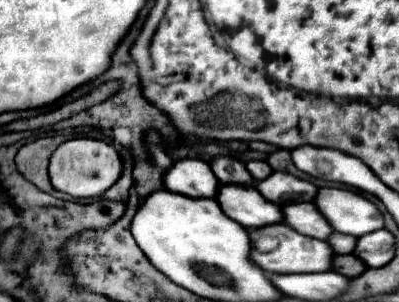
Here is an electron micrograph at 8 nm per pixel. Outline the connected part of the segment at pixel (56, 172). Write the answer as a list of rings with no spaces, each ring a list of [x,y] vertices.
[[[69,139],[59,145],[51,157],[49,177],[53,187],[73,197],[97,197],[107,191],[121,173],[121,161],[115,153],[101,153],[101,141],[97,139]]]

